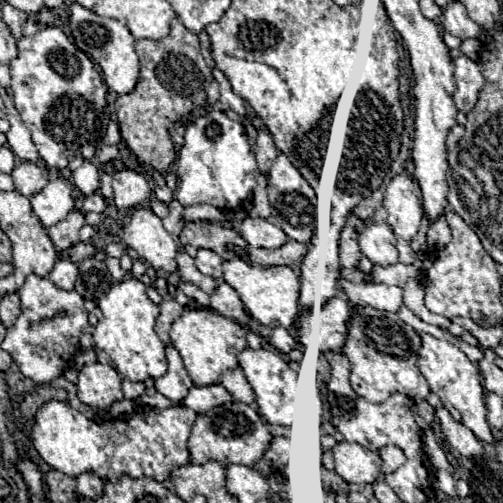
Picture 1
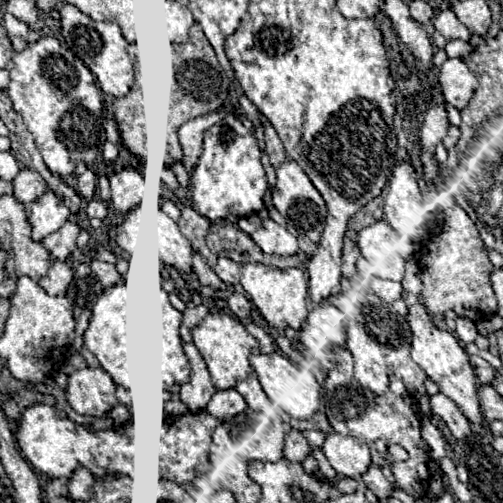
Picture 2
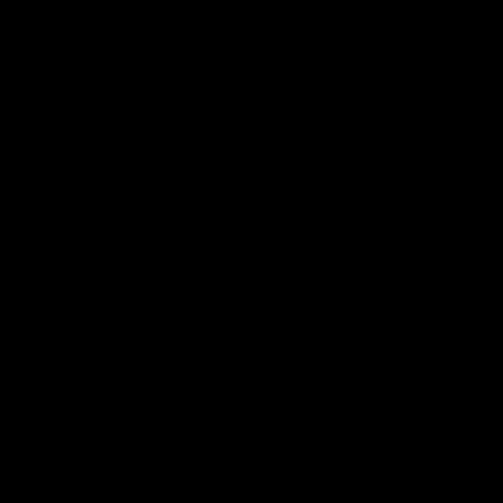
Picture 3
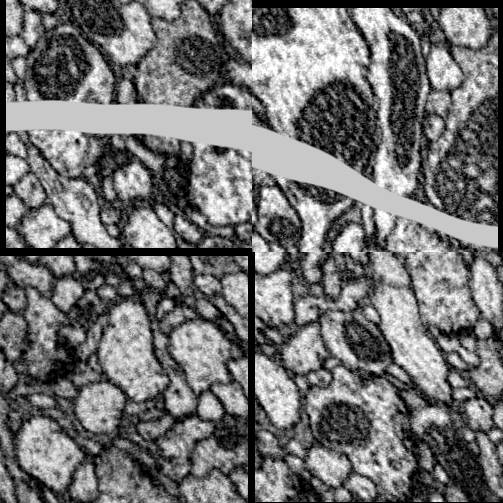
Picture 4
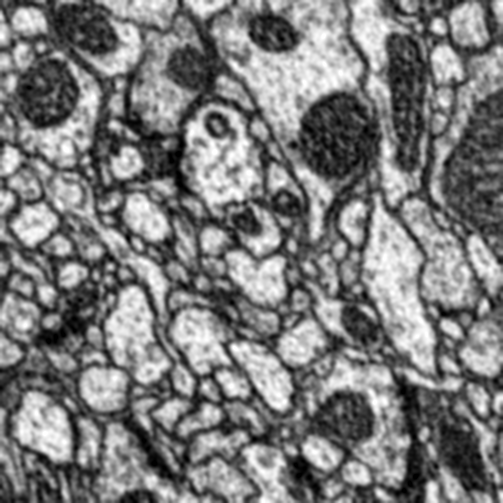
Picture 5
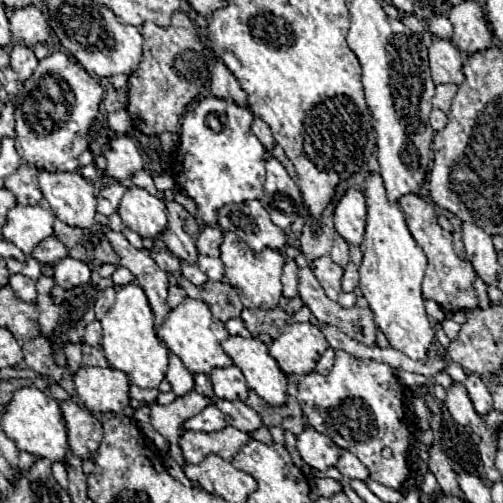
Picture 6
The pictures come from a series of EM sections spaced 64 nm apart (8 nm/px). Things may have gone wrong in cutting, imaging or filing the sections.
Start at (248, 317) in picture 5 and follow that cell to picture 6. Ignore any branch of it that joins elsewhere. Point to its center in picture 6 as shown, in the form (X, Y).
(266, 325)

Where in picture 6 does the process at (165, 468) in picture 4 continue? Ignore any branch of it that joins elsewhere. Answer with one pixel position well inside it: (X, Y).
(211, 420)

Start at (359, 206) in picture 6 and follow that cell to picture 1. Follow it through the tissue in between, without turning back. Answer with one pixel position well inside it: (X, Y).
(377, 240)

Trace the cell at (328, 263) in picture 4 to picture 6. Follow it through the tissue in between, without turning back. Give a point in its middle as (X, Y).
(326, 272)

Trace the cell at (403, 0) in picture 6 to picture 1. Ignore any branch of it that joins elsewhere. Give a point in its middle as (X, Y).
(430, 9)

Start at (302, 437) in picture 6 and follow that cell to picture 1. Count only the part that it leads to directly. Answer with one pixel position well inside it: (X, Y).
(356, 466)

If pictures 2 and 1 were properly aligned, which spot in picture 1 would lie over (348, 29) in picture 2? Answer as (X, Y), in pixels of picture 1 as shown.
(341, 24)

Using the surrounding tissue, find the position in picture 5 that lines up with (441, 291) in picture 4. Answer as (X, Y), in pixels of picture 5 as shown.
(441, 276)

